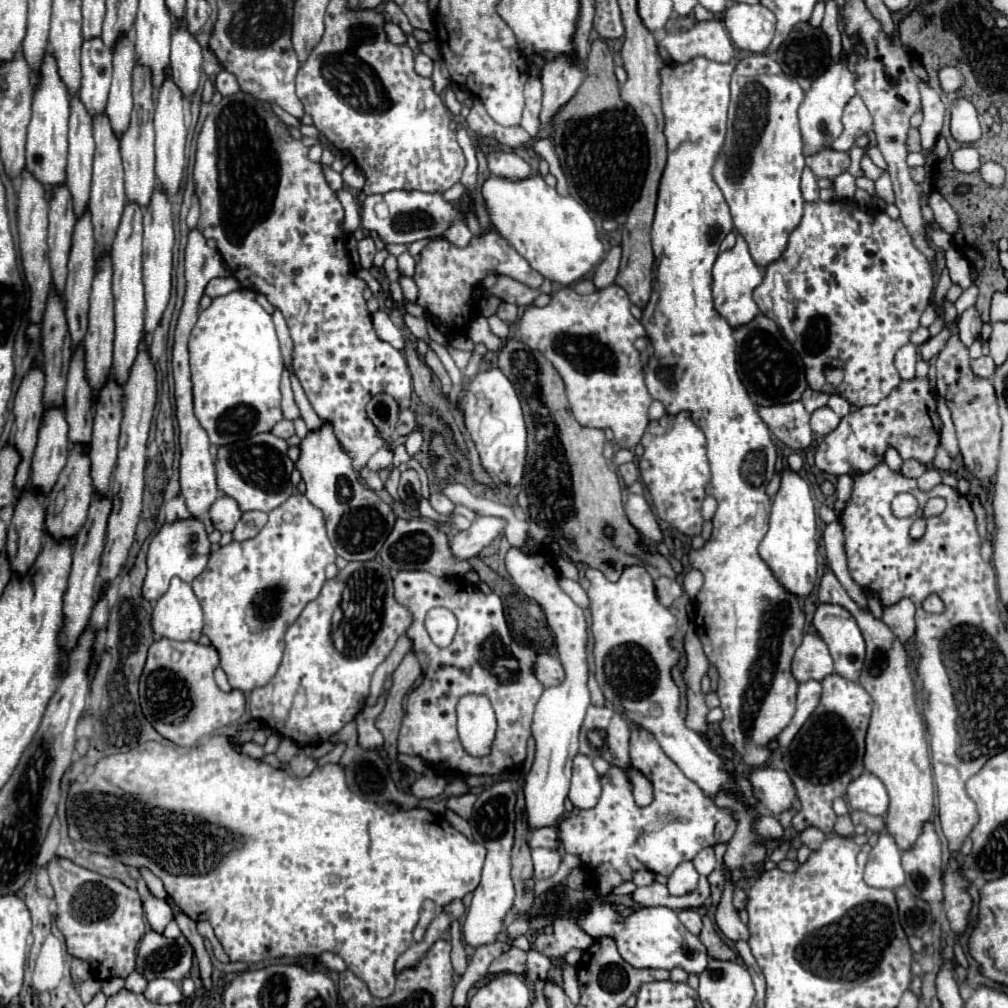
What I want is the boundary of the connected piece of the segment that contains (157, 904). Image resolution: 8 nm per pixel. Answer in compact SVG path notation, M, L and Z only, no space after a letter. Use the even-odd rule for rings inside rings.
M149 896L145 902L143 902L143 910L145 910L145 918L149 922L149 926L157 932L157 934L163 934L165 926L173 920L173 910L167 902L163 900L157 900L155 896Z

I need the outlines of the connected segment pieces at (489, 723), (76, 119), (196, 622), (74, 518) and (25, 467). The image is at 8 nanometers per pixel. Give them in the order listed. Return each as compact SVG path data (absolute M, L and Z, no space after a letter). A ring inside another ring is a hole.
M469 694L457 706L457 730L461 744L473 756L489 754L497 720L487 698Z
M79 94L71 96L69 100L71 114L69 114L69 156L67 156L67 186L73 196L73 204L77 216L81 210L87 208L89 202L89 182L91 182L91 168L93 168L93 128L91 128L91 114L83 106Z
M173 578L169 590L157 600L153 608L153 630L157 636L171 640L197 642L203 628L203 610L191 584Z
M73 444L69 448L69 458L65 468L59 474L57 484L49 490L47 500L45 500L45 530L53 536L53 538L73 538L81 526L85 524L87 518L87 510L89 510L89 502L93 498L93 482L91 482L91 460L89 460L89 446L87 444Z
M33 366L27 376L23 378L13 404L13 414L17 420L15 432L15 448L21 452L23 460L15 474L15 486L23 490L29 484L31 472L31 458L37 444L37 430L41 428L41 418L45 412L43 406L43 388L45 388L45 374L41 366Z

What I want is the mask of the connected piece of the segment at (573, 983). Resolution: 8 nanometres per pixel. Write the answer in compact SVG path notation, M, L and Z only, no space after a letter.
M561 964L561 974L563 974L563 990L571 998L573 1004L579 1004L579 980L577 980L577 968L569 964Z

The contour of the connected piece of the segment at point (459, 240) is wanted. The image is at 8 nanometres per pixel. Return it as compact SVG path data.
M453 222L453 226L443 234L443 238L449 240L451 244L459 246L459 248L465 248L473 236L471 236L471 232L469 232L465 222Z

